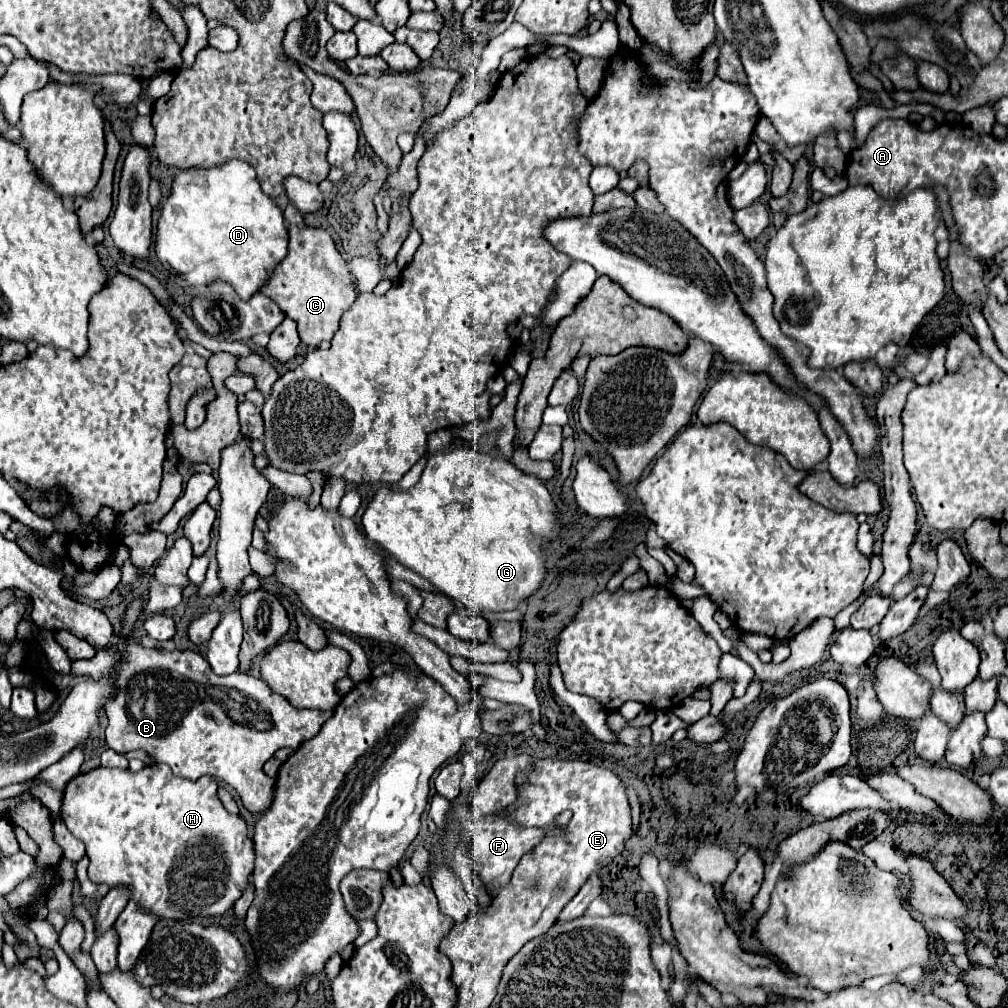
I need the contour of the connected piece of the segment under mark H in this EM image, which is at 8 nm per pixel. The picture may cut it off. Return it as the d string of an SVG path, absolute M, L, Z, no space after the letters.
M152 763L146 765L144 769L132 773L130 769L104 769L98 767L90 773L82 773L78 777L74 777L68 783L68 791L64 789L64 801L62 801L62 819L68 825L68 829L72 831L74 837L78 837L80 841L84 841L86 845L86 855L90 857L90 867L88 867L88 875L94 883L106 883L110 887L116 885L126 885L132 889L132 899L140 901L144 909L152 911L154 915L158 915L160 919L186 919L186 917L218 917L222 913L226 913L242 895L242 891L246 889L248 881L250 881L250 873L254 869L254 845L248 839L248 829L246 823L240 819L240 815L230 815L224 805L220 803L218 795L216 795L216 781L214 777L200 777L196 781L190 779L180 779L176 777L166 763Z

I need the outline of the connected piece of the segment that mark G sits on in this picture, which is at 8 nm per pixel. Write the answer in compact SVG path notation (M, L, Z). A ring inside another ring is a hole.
M454 447L428 455L420 481L408 491L380 487L362 517L368 539L386 549L398 563L428 579L448 597L462 601L470 611L510 611L536 593L546 577L544 539L558 531L556 505L536 477L516 469L512 461L486 455L474 447Z

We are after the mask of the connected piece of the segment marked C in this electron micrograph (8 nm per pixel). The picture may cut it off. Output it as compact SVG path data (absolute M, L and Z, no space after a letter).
M288 225L288 237L288 255L276 265L260 291L270 297L286 317L298 323L302 343L318 347L322 341L330 341L334 337L342 313L356 301L354 279L328 231Z

